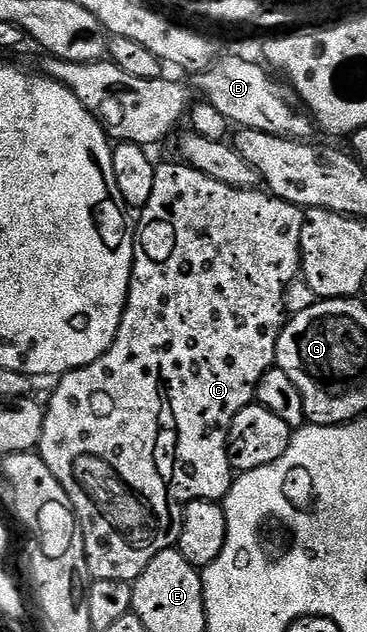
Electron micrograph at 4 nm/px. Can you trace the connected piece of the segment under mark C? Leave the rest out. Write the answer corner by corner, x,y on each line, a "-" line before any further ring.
179,163
179,165
162,165
159,164
154,170
156,175
156,183
152,183
152,199
148,199
145,209
141,210
139,221
136,221
136,236
134,239
134,266
130,272
130,290
126,296
126,310
122,313
120,319
120,327
116,339
112,343
112,347
104,355
100,355
100,359
96,359
92,364
85,365
79,369
74,369
70,373
63,373
57,378
58,386
54,389
54,394
50,397
50,402
45,402
44,405
44,427
40,435
40,443
36,450
37,453
44,459
44,463
48,463
48,471
52,471
52,475
56,475
56,479
60,479
60,487
64,487
64,491
68,491
68,499
72,499
72,507
74,514
78,516
78,525
82,528
84,535
84,547
86,548
86,558
88,559
88,571
91,578
96,581
104,579
116,579
117,581
134,582
138,576
144,571
144,567
148,567
148,563
152,563
152,559
156,559
156,555
160,555
160,551
165,549
175,548
178,544
178,536
182,530
182,516
186,510
186,505
193,501
216,501
221,502
228,495
230,484
235,479
235,474
228,463
228,451
226,450
226,436
232,427
232,419
236,419
236,415
240,411
244,411
244,407
248,407
255,400
258,392
258,384
260,379
264,379
264,375
268,370
275,368
278,359
278,340
282,334
283,327
286,326
288,320
288,310
286,307
286,289
293,281
299,280
300,270
302,268
302,248
300,247
300,231
304,227
305,212
300,205
293,205
284,199
275,197
269,192
263,191
261,188
255,187
252,189
237,189
236,187
228,187
228,183
220,183
216,179
212,179
208,175
204,175
200,171
196,171
191,165

